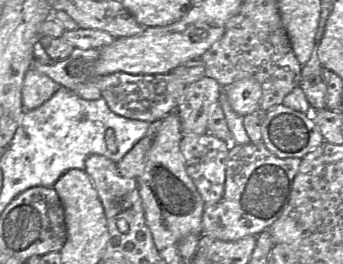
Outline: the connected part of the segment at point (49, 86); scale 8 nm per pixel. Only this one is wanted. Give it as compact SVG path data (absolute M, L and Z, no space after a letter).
M33 67L25 74L22 86L22 105L27 110L35 109L46 103L60 86L48 76Z

